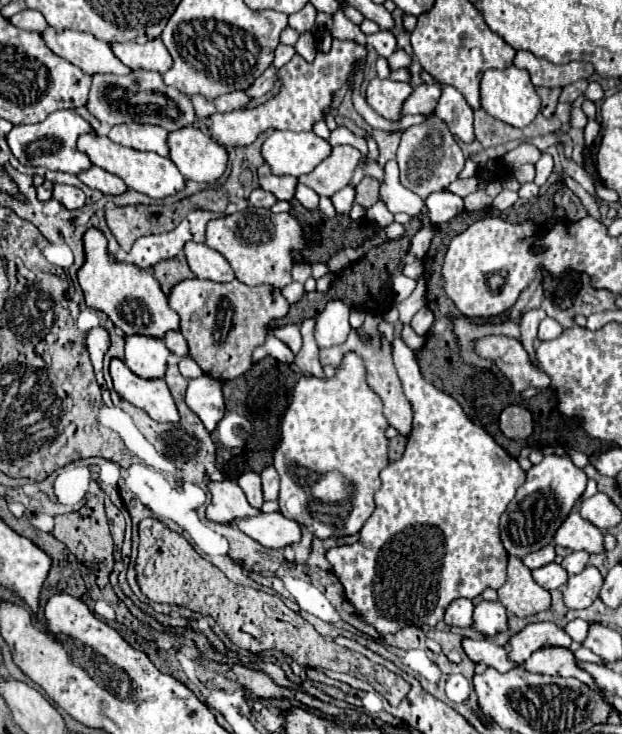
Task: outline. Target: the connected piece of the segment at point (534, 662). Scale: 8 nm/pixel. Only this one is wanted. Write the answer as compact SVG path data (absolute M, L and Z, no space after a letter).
M547 649L547 651L535 651L527 661L525 669L531 673L543 673L543 675L561 675L561 677L575 677L583 683L587 683L593 689L599 689L593 683L593 677L585 671L581 671L575 665L575 657L569 649Z

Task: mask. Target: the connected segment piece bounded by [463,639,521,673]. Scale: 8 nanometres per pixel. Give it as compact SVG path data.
M463 639L463 649L465 649L465 653L469 655L469 659L473 663L483 663L487 667L497 669L499 673L507 673L507 671L511 671L515 667L521 667L519 663L509 659L509 655L507 655L507 651L503 647L495 645L489 639L477 639L477 641Z

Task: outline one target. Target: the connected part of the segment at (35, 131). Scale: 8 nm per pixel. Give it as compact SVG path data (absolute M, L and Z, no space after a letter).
M61 109L49 115L45 121L35 123L35 125L15 125L11 133L7 135L7 143L13 151L13 155L23 163L23 165L39 165L47 167L51 171L63 171L63 173L73 173L79 175L81 171L87 171L93 163L91 159L77 151L77 137L81 133L93 133L95 129L75 111L71 109Z

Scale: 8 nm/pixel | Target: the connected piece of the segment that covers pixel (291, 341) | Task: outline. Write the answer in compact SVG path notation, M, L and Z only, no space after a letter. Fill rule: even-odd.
M285 325L285 327L277 327L277 329L273 329L269 335L273 335L273 337L277 337L277 339L285 341L293 353L297 353L297 351L301 349L301 345L303 345L301 331L299 331L299 327L297 327L297 325Z

